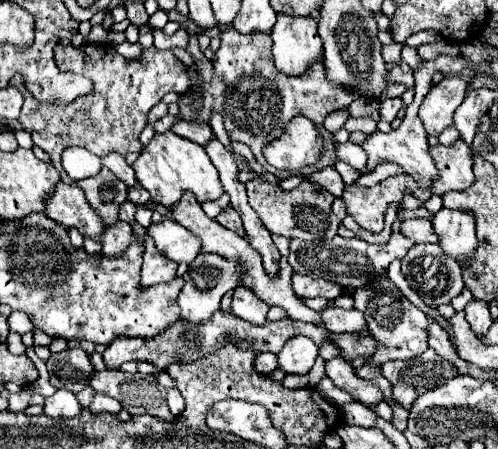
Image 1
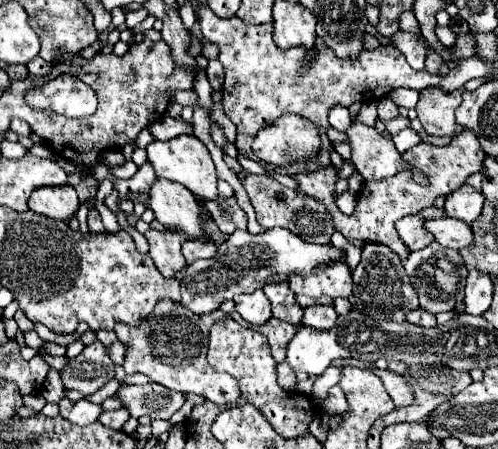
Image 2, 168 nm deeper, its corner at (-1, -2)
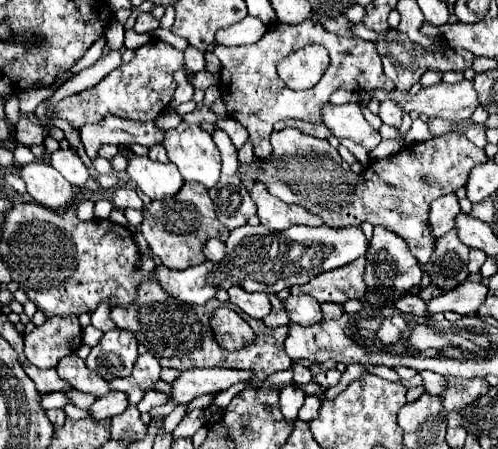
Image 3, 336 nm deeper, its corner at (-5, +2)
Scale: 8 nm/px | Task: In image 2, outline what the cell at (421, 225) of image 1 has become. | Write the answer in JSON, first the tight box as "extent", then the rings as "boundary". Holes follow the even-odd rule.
{"extent":[425,218,473,248],"boundary":[[[439,218],[439,220],[427,220],[425,228],[435,236],[435,240],[441,246],[447,248],[467,248],[473,244],[473,230],[469,224],[461,222],[461,220],[453,220],[453,218]]]}

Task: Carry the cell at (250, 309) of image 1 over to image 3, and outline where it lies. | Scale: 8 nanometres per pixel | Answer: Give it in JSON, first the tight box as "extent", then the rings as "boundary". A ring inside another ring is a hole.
{"extent":[229,288,271,320],"boundary":[[[229,288],[229,302],[239,306],[251,318],[263,320],[271,312],[271,304],[265,292],[245,292],[243,288]]]}

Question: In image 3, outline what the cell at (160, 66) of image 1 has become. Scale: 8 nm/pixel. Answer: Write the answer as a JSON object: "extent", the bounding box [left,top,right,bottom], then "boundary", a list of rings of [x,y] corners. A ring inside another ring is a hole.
{"extent":[53,40,185,130],"boundary":[[[149,40],[147,44],[137,48],[137,54],[131,62],[115,68],[97,86],[63,98],[53,108],[53,120],[67,120],[75,130],[79,130],[83,124],[99,124],[107,114],[125,120],[155,120],[173,98],[173,92],[177,88],[173,72],[185,70],[181,62],[183,54],[177,48],[163,40]]]}

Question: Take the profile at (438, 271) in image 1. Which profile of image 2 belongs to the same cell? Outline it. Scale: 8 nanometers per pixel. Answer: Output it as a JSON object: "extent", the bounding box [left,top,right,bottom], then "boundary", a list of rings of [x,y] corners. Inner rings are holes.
{"extent":[403,242,467,314],"boundary":[[[431,242],[427,248],[411,252],[411,256],[403,262],[403,266],[405,266],[405,270],[413,282],[413,288],[419,294],[421,306],[431,314],[453,310],[453,306],[457,302],[461,302],[461,296],[465,296],[463,290],[465,290],[467,268],[465,268],[461,254],[457,250],[441,248],[441,244]]]}

